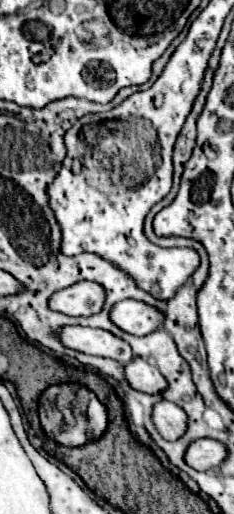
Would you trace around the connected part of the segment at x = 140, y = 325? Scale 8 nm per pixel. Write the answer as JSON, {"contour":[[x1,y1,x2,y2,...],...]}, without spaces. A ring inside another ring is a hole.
{"contour":[[122,300,112,306,110,320,128,334,146,336,162,326,164,314,138,300]]}

